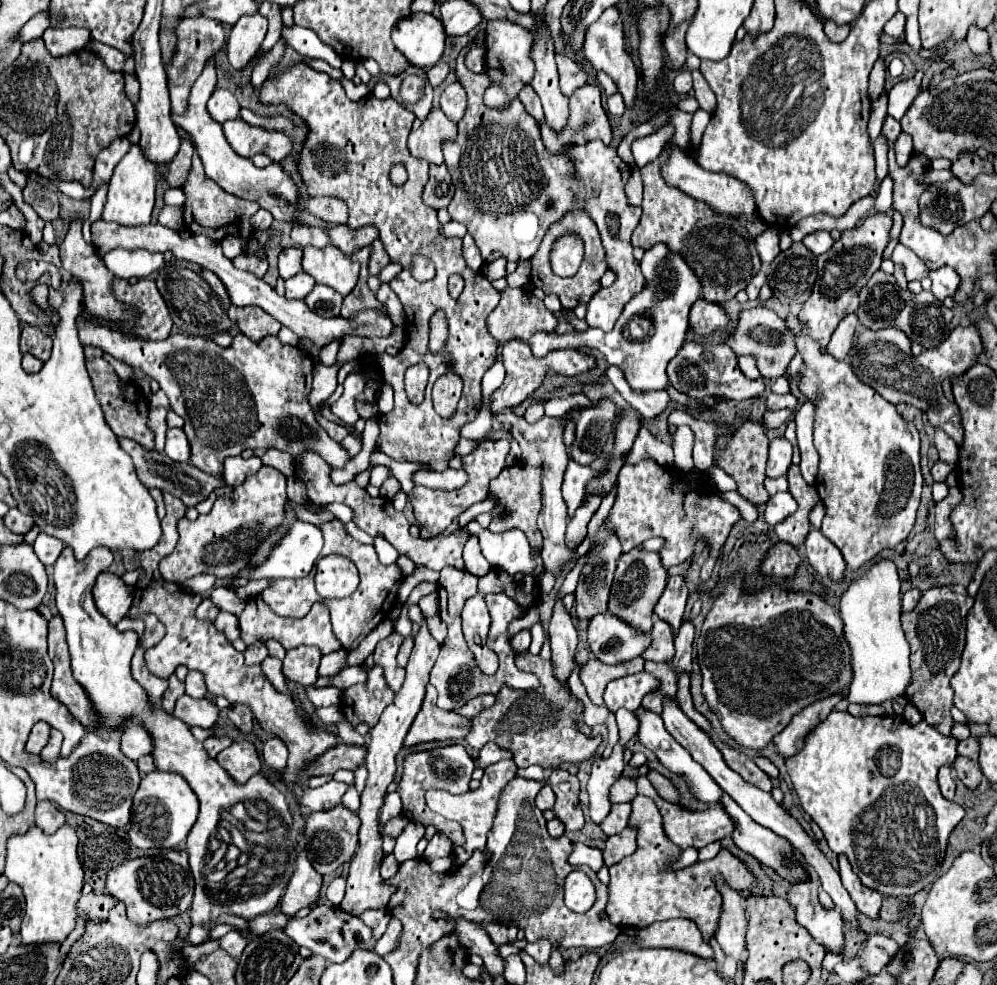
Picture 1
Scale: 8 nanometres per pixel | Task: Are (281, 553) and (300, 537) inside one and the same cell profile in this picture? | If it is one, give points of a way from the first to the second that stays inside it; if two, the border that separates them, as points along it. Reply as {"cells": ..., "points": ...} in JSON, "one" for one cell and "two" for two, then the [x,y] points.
{"cells":"one","points":[[290,545]]}

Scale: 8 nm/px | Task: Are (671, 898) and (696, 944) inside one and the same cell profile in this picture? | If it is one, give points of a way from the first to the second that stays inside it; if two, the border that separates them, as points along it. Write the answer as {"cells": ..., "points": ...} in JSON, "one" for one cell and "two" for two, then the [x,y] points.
{"cells":"two","points":[[638,928],[643,928],[656,922],[668,921],[669,919],[685,918],[693,921],[701,930],[706,942],[710,942]]}

